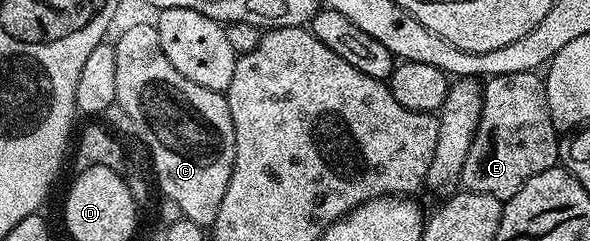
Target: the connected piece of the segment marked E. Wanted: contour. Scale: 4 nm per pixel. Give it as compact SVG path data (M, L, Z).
M537 71L489 77L482 84L482 109L472 144L468 146L468 158L464 158L461 187L468 192L492 194L492 198L503 202L512 199L528 178L559 163L558 136L559 129L554 127L546 105L546 82Z

